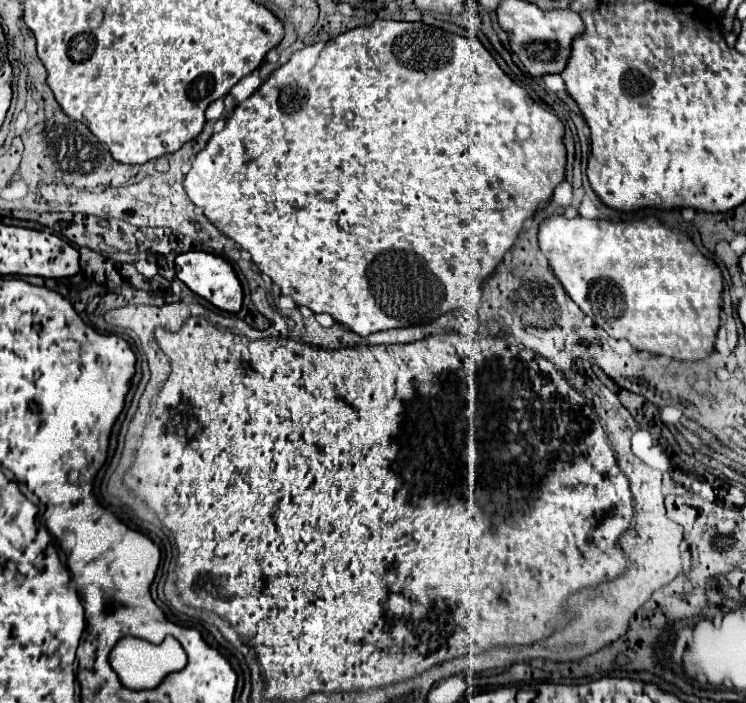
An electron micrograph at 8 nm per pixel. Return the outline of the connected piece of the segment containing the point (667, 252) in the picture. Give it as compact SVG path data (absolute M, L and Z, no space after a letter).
M556 215L540 225L540 249L548 257L558 281L572 301L614 339L626 339L638 351L666 355L672 359L704 359L714 351L722 311L722 271L706 259L696 245L658 223L654 217L638 221L566 219Z

